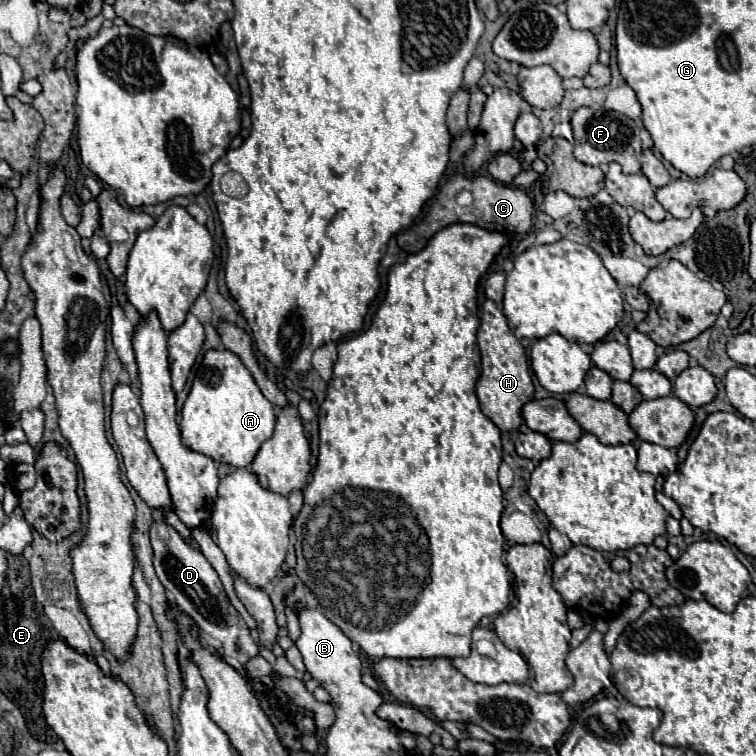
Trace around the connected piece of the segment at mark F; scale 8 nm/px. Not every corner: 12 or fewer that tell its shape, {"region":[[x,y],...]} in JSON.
{"region":[[596,108],[572,116],[574,156],[640,172],[640,126]]}

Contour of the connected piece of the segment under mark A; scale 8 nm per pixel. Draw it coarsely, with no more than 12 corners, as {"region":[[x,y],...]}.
{"region":[[208,350],[182,408],[182,444],[246,468],[272,404],[240,358]]}

